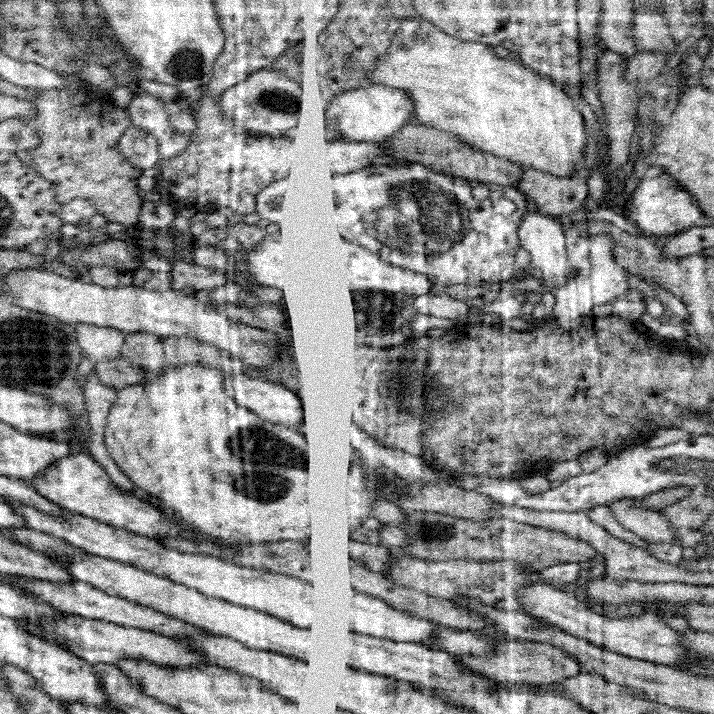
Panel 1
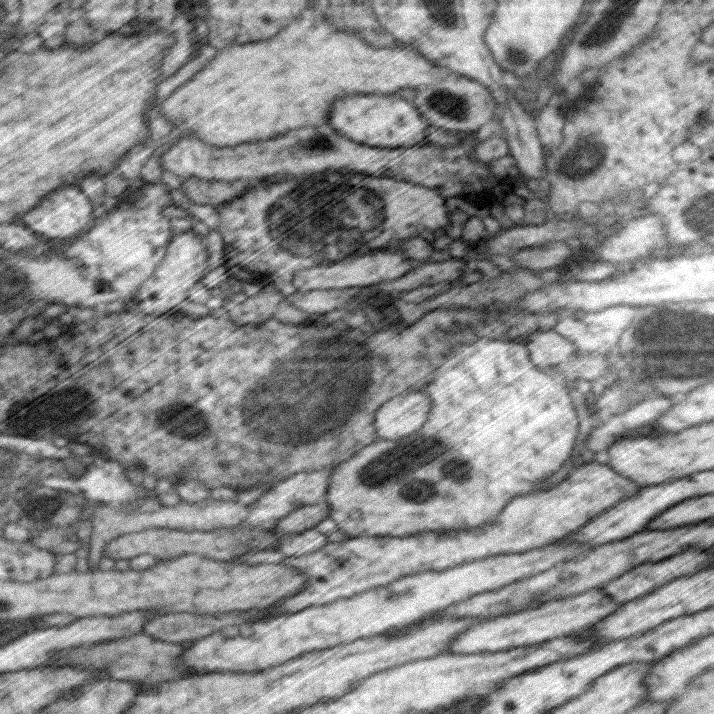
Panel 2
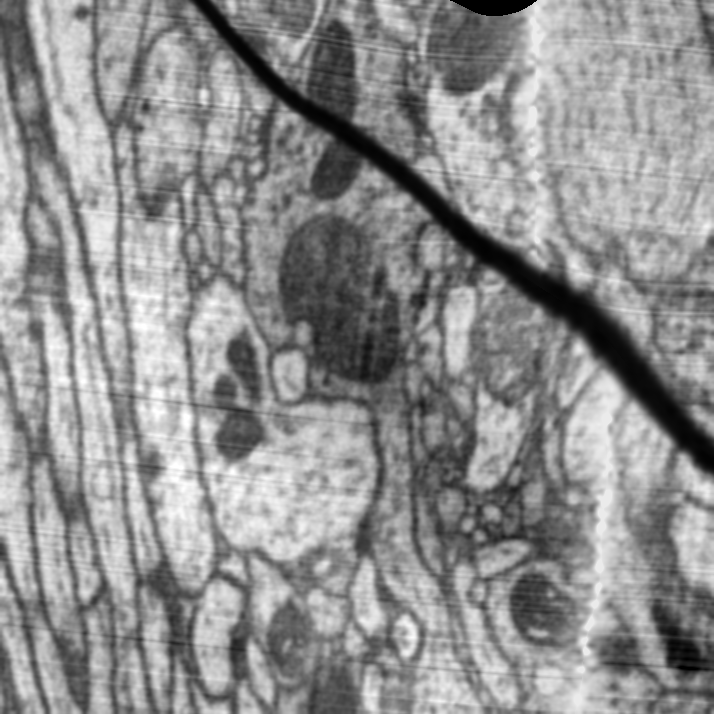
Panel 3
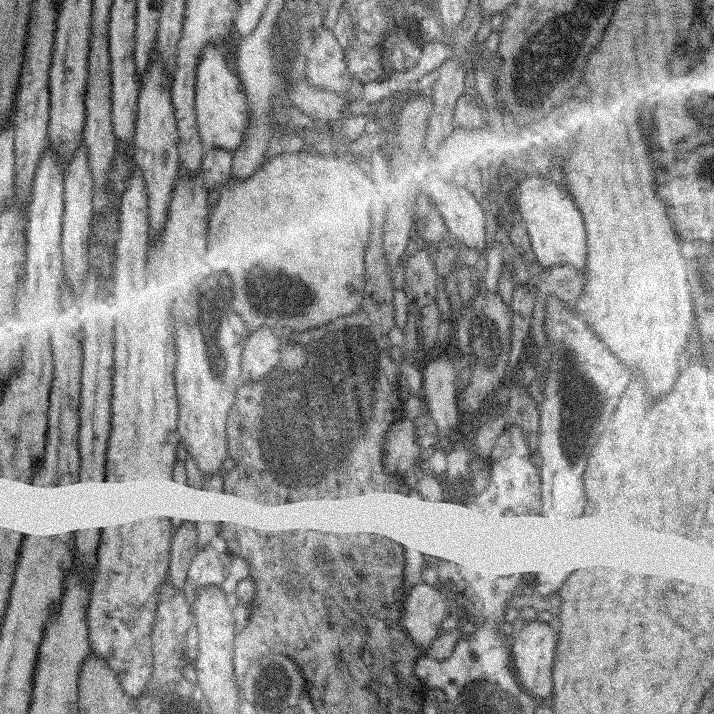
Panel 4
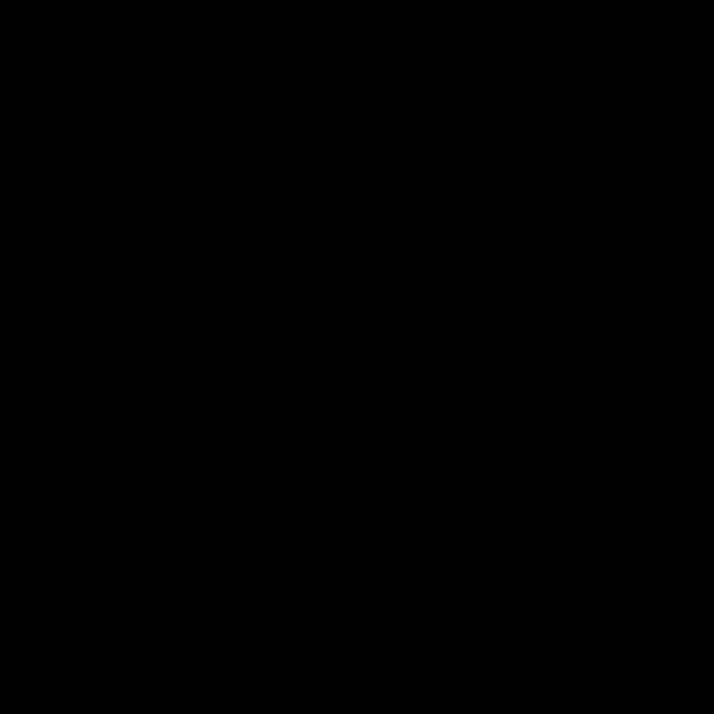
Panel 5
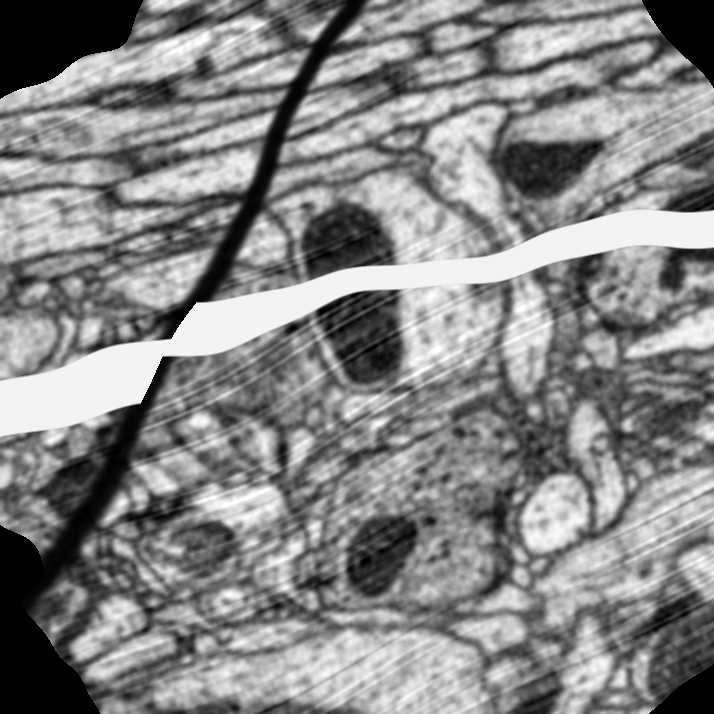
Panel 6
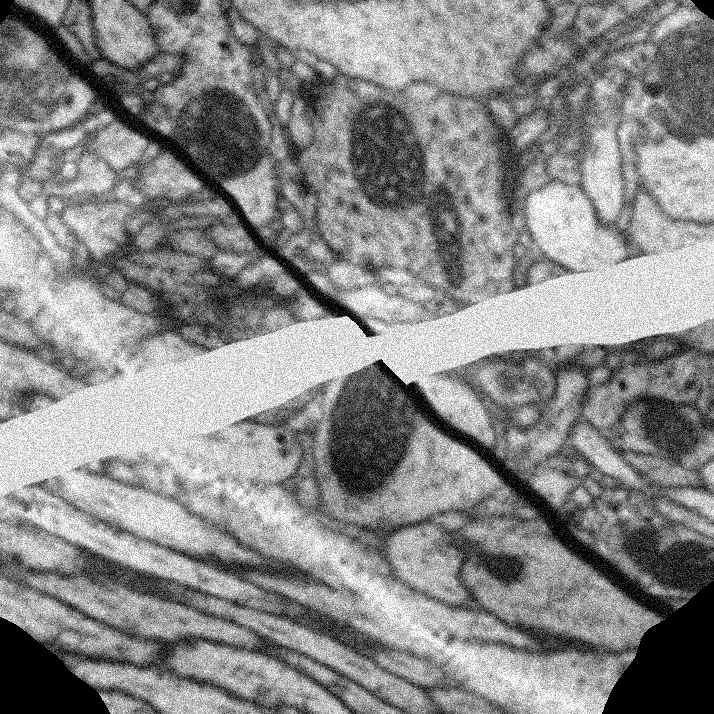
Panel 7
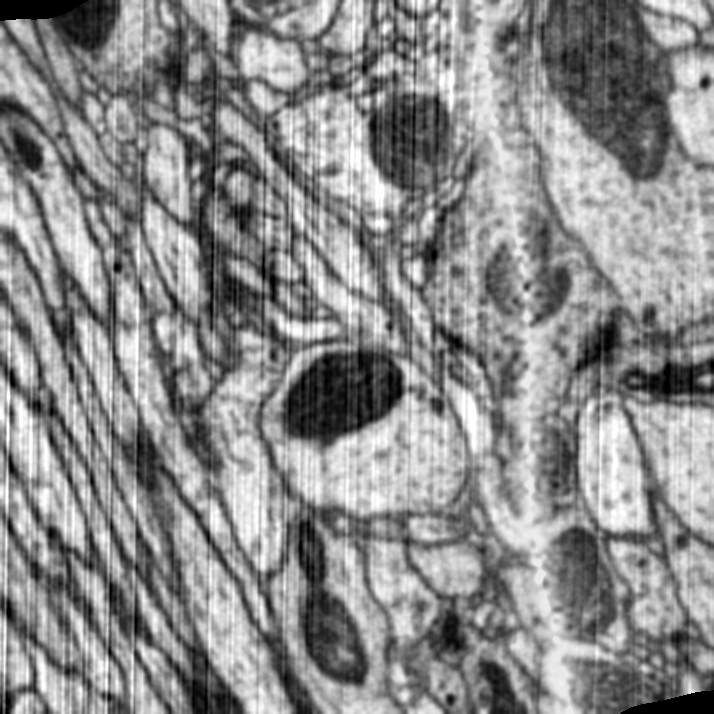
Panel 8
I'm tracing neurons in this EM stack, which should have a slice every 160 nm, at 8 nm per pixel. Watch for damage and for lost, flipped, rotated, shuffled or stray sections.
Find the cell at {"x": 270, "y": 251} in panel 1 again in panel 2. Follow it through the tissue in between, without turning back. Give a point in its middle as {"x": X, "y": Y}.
{"x": 369, "y": 268}

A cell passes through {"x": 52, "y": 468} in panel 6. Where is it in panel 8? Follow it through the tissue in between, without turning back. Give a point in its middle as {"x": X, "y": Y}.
{"x": 263, "y": 100}

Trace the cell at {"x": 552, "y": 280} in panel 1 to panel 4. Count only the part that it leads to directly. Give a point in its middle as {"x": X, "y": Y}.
{"x": 423, "y": 609}

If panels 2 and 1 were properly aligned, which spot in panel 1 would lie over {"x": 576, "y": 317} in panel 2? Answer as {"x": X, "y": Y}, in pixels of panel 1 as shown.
{"x": 109, "y": 316}

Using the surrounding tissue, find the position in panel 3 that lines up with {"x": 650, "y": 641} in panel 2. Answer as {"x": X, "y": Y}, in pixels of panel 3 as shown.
{"x": 33, "y": 609}

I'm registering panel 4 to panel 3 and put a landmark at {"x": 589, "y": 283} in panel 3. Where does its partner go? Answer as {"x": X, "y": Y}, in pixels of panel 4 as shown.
{"x": 618, "y": 414}

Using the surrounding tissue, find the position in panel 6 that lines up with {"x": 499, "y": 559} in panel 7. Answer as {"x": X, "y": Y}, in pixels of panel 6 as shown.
{"x": 495, "y": 167}

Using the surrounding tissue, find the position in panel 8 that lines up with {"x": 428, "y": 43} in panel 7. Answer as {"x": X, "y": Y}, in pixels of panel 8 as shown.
{"x": 620, "y": 212}

